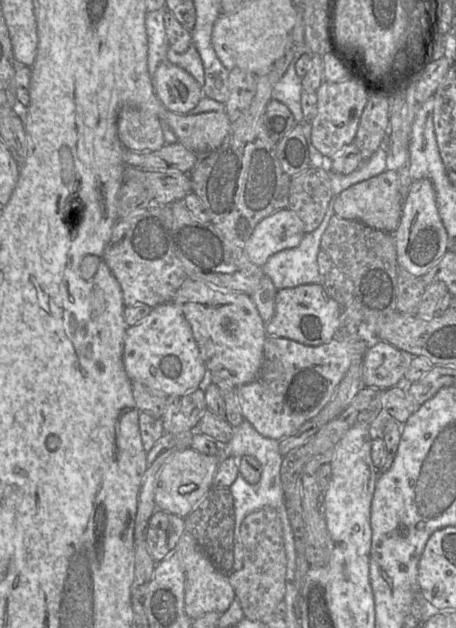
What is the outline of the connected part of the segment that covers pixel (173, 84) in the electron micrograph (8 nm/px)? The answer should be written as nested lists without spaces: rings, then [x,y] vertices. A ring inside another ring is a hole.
[[[168,60],[159,64],[152,80],[159,101],[177,114],[189,114],[205,97],[202,86],[193,76]]]

